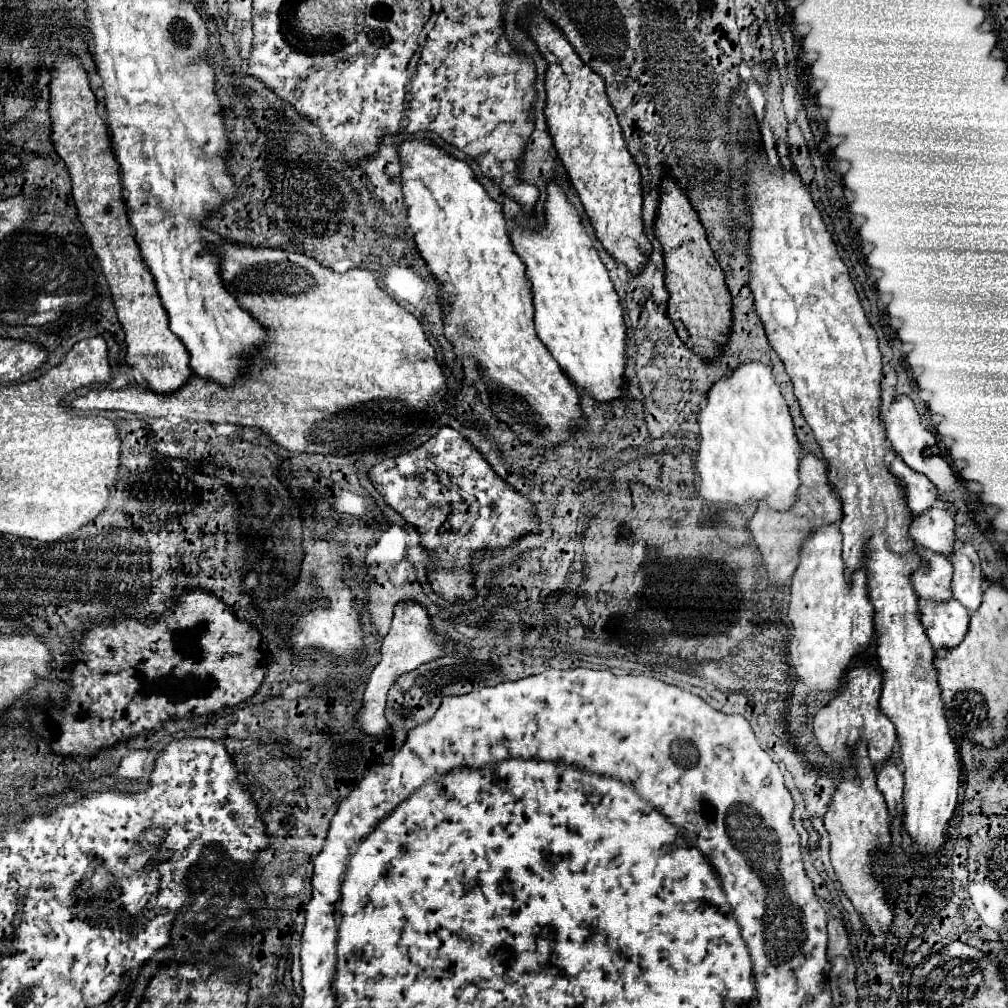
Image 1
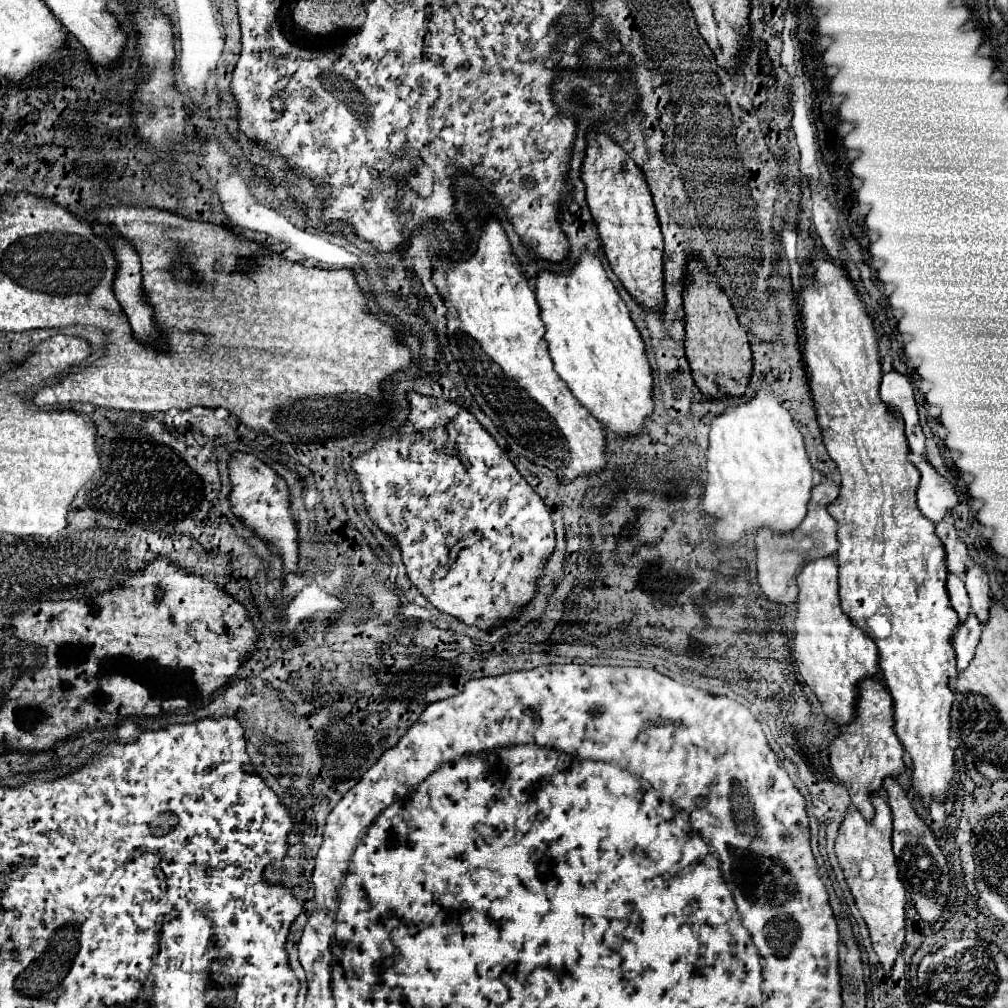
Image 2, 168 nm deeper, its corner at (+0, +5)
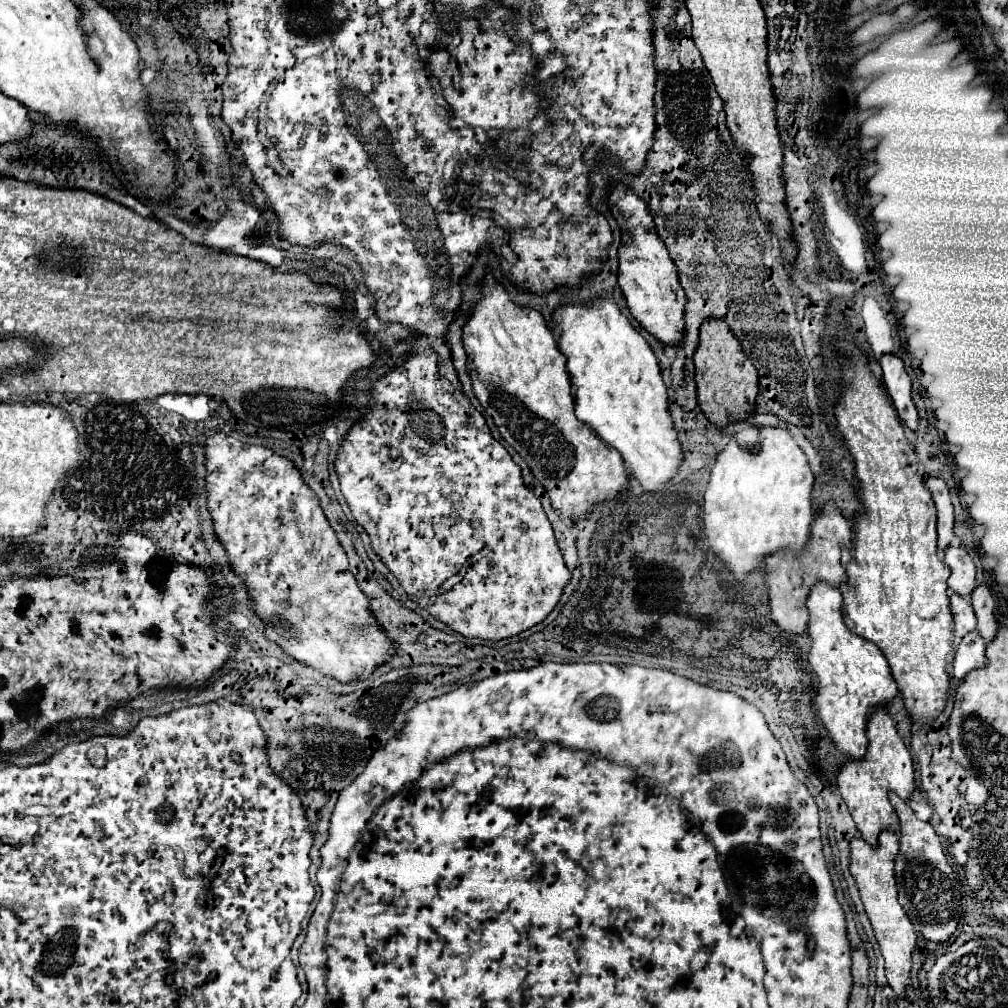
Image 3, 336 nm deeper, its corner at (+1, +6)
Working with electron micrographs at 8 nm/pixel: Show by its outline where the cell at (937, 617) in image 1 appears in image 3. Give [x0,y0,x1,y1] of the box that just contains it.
[954,630,986,678]

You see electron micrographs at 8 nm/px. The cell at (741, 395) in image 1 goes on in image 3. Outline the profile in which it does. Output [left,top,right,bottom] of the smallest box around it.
[702,424,814,580]

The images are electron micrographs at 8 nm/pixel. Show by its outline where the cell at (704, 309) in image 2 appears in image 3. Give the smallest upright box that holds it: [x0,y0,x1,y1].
[694,318,758,428]

